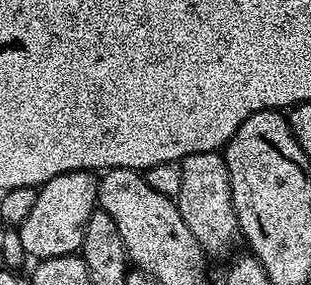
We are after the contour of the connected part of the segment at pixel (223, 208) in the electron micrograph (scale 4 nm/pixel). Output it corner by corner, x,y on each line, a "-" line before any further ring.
218,151
213,153
193,153
182,158
180,164
182,166
180,195
176,198
180,215
184,215
184,223
188,223
188,231
192,231
192,235
198,240
198,244
202,246
203,250
207,254
212,253
216,257
222,257
233,247
234,240
239,240
240,237
236,211
232,203
232,183
228,179
226,158

